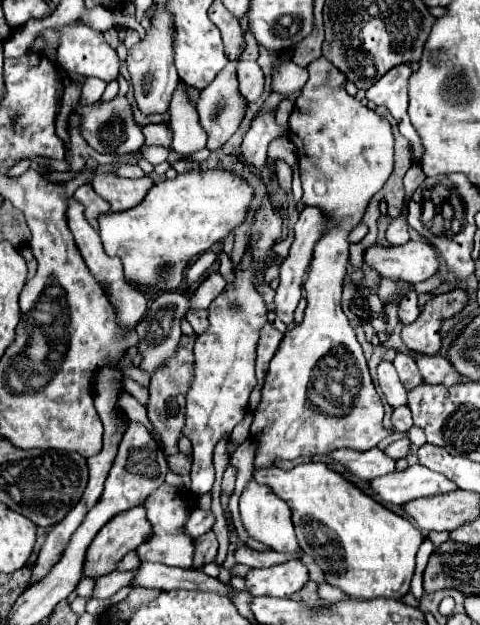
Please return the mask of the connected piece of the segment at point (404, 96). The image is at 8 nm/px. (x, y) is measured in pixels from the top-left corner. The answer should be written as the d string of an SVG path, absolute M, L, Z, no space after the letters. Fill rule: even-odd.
M399 64L389 70L375 86L367 90L367 100L377 106L385 106L398 122L400 133L409 140L415 152L415 160L419 162L423 155L421 139L411 124L408 114L408 81L411 76L411 66Z

